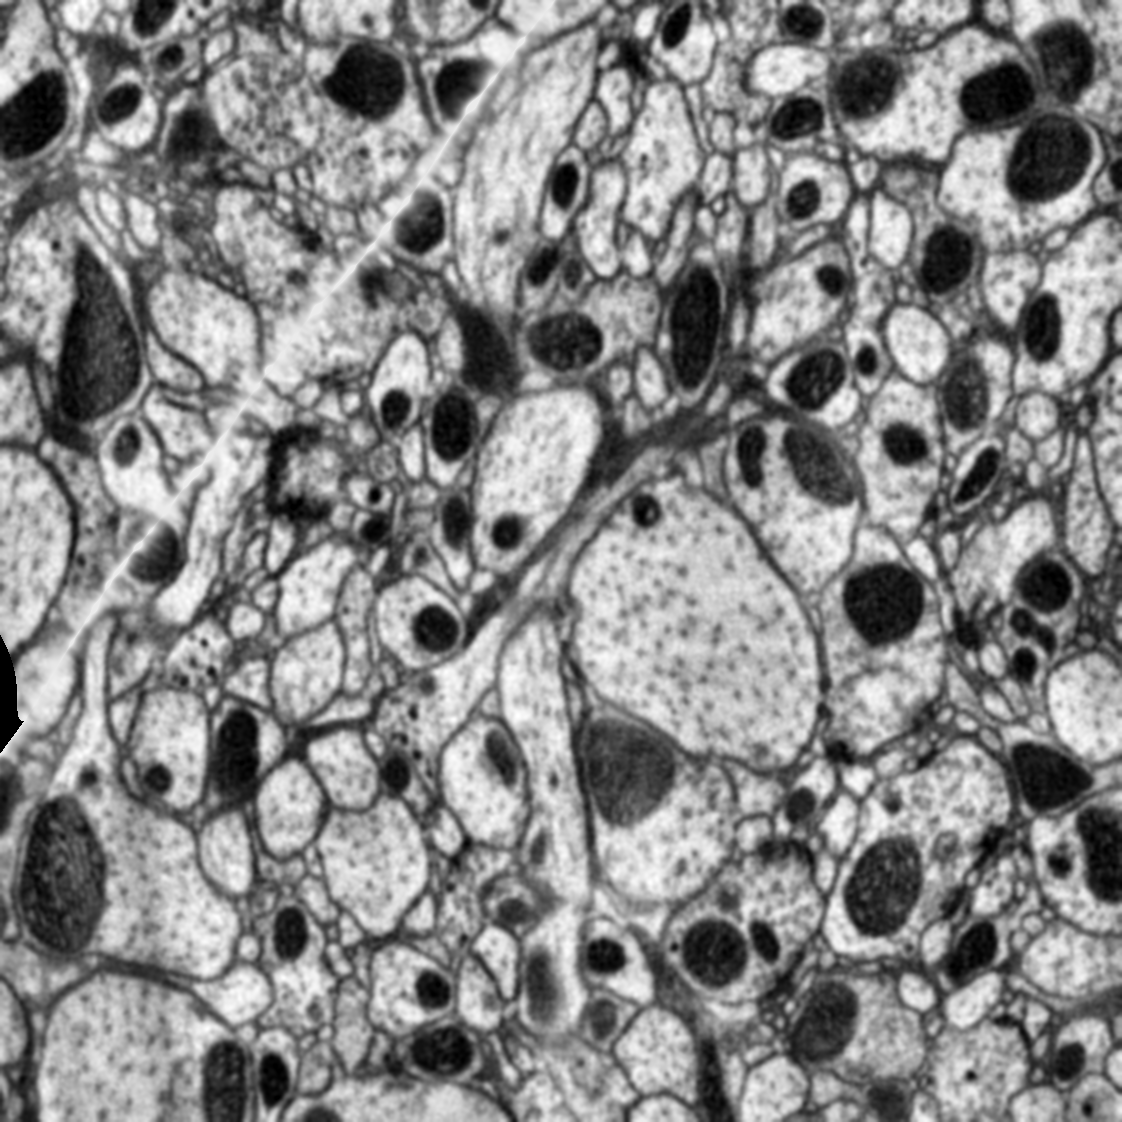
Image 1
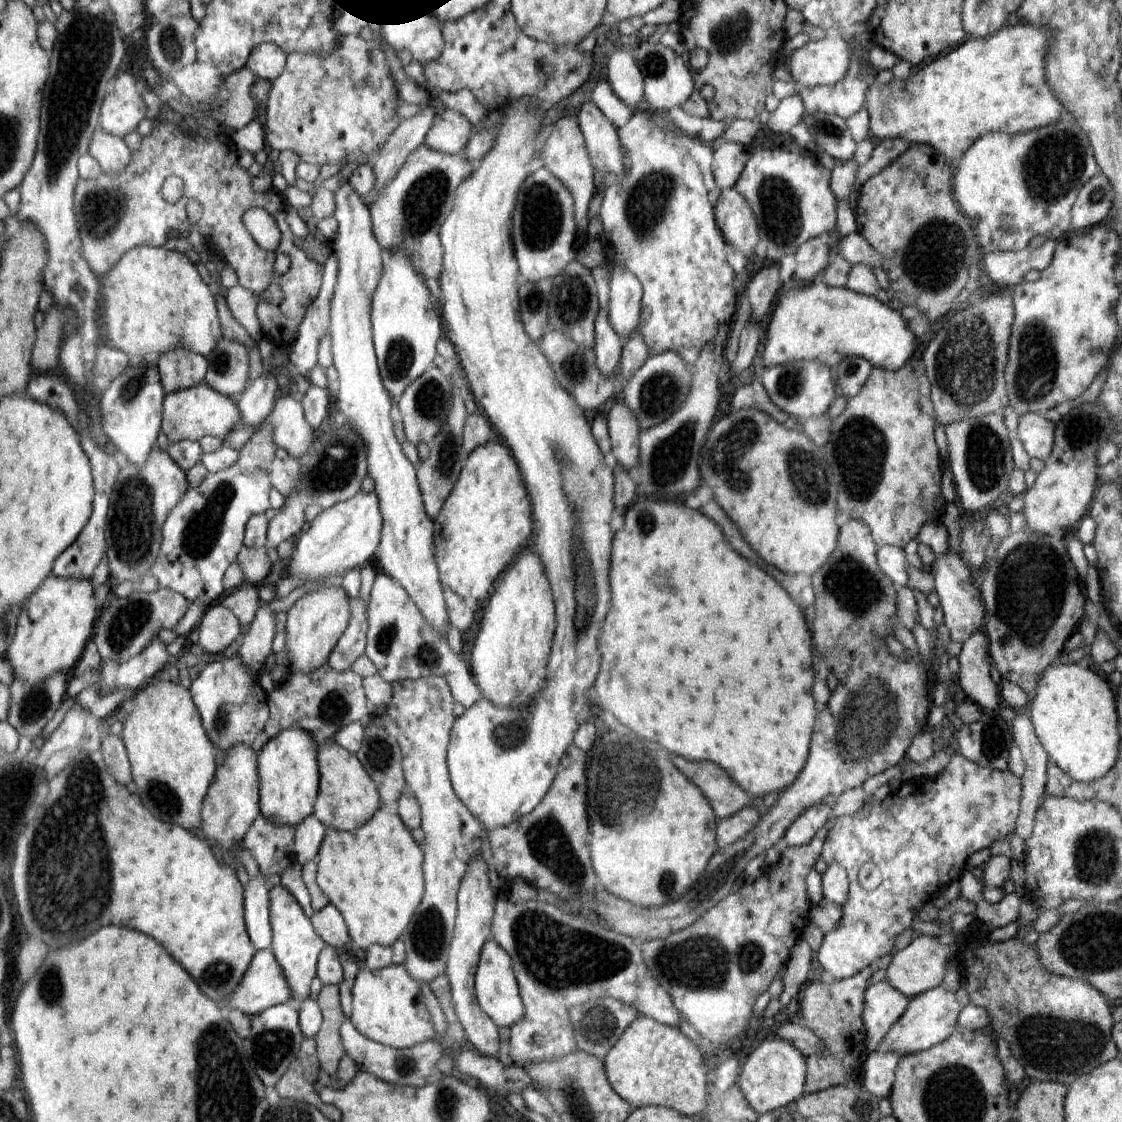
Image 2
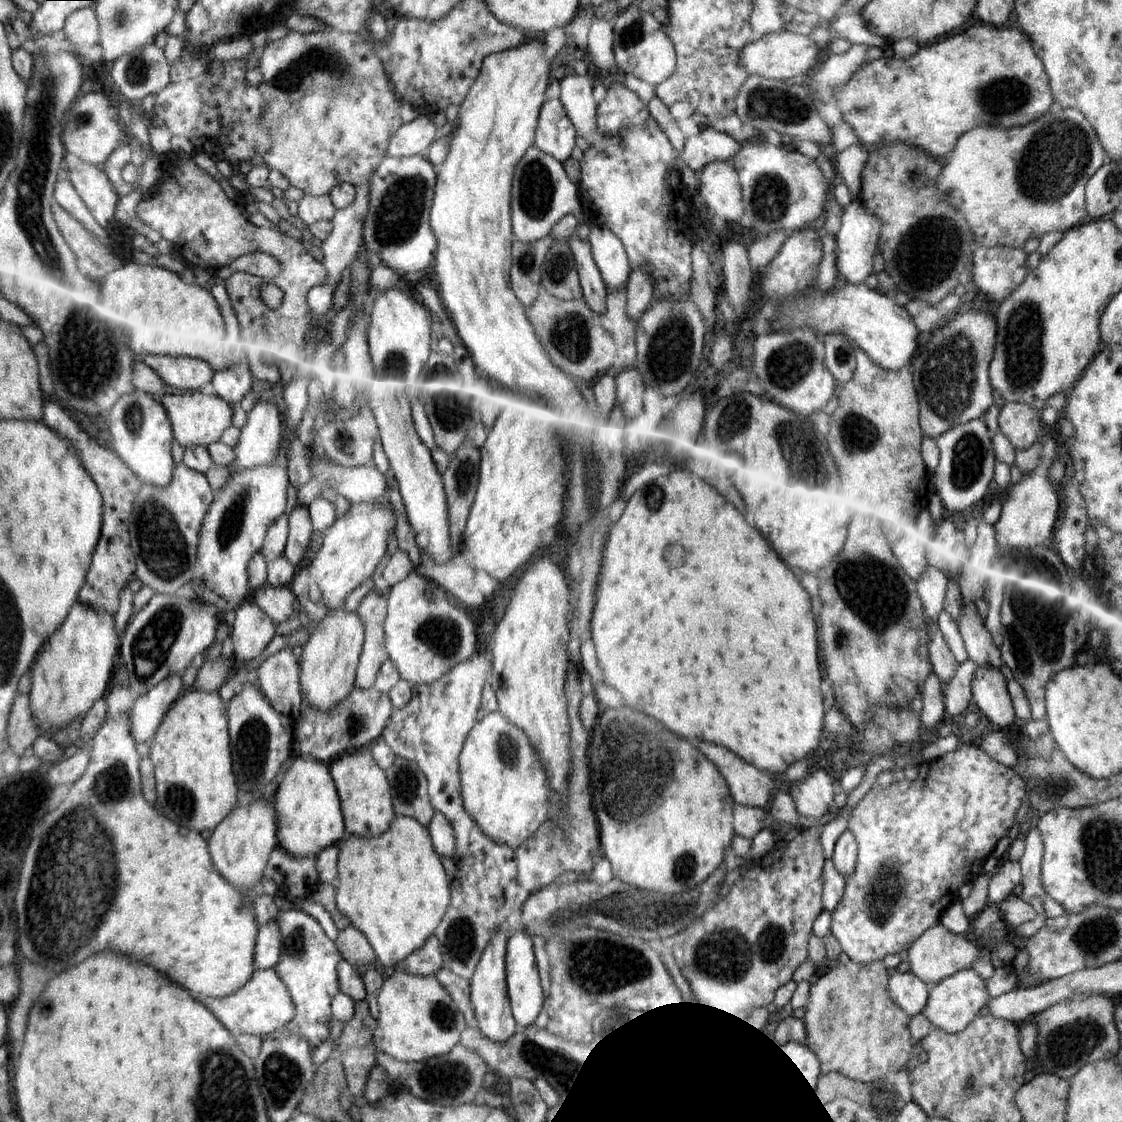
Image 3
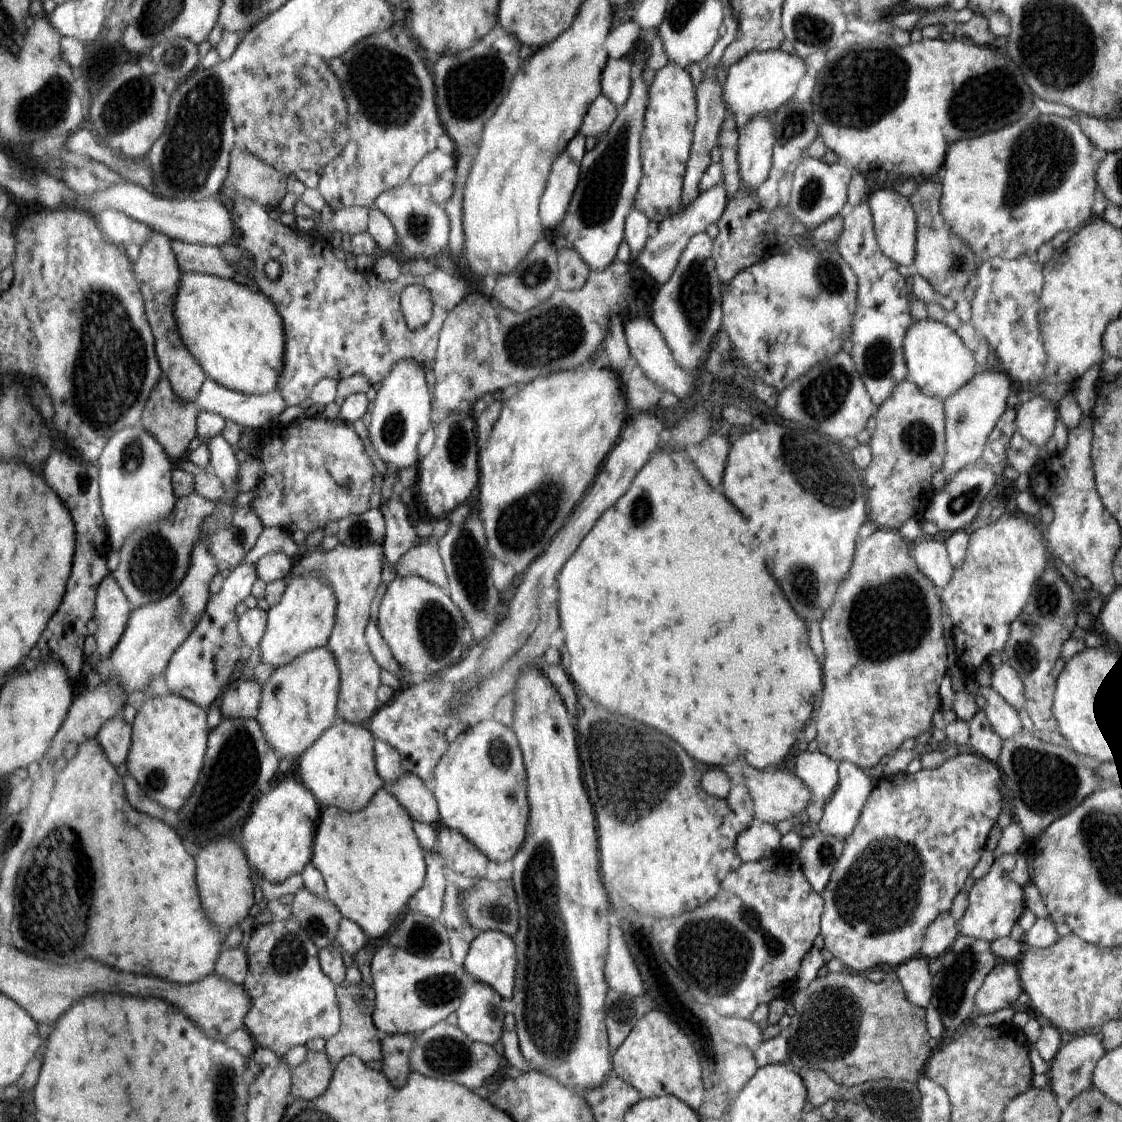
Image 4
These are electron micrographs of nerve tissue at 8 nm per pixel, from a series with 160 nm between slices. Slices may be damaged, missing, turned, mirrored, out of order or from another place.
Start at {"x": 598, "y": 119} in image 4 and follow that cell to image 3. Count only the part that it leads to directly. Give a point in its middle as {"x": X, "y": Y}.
{"x": 556, "y": 134}

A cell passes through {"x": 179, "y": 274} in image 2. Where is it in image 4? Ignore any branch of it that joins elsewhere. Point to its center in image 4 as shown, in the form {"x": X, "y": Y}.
{"x": 239, "y": 337}

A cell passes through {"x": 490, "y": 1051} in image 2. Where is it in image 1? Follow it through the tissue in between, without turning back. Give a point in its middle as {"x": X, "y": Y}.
{"x": 479, "y": 1008}

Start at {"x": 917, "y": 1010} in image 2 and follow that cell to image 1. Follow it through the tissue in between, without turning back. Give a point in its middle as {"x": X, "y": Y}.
{"x": 968, "y": 1006}

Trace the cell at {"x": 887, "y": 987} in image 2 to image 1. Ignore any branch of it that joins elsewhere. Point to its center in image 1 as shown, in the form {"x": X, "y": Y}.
{"x": 915, "y": 990}

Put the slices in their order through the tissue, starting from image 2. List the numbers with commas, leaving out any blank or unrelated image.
2, 3, 1, 4

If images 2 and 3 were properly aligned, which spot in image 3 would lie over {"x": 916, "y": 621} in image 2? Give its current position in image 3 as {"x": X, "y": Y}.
{"x": 921, "y": 620}

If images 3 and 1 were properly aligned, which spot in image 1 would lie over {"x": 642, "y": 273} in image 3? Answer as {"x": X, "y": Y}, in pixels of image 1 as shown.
{"x": 661, "y": 289}

